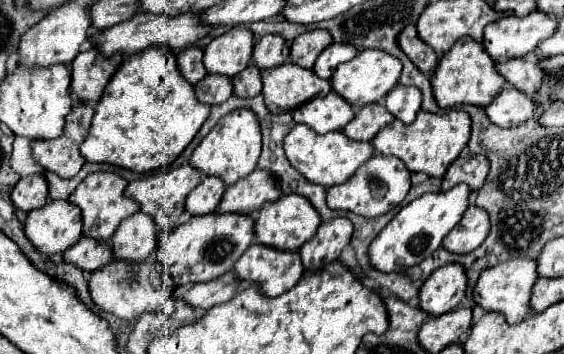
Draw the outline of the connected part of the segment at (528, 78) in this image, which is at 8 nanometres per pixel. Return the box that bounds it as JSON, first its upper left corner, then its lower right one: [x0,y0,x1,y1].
[495,54,545,96]

